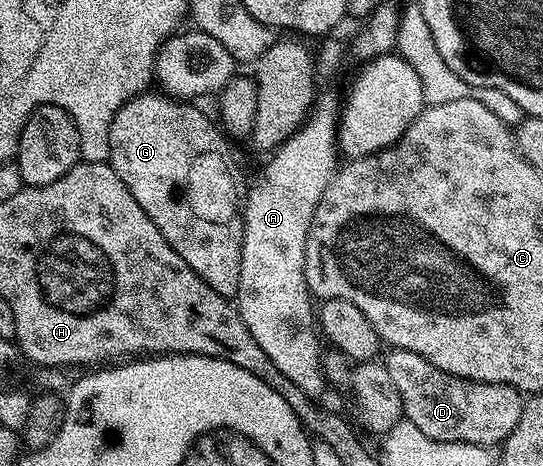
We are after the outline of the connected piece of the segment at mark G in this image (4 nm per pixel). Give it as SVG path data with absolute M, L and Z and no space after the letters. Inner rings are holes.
M145 92L139 94L137 98L128 99L122 109L114 116L114 124L110 124L110 156L108 157L108 162L114 168L114 172L118 172L122 184L126 184L126 188L130 188L130 196L134 196L134 200L138 200L142 212L146 212L146 216L150 216L150 220L154 220L158 232L162 232L162 236L166 236L170 248L174 248L174 252L178 252L178 256L182 256L182 260L186 260L186 264L190 264L190 268L194 268L194 272L198 272L198 276L202 276L202 280L206 280L206 284L210 284L210 288L214 288L214 292L218 292L223 298L231 299L238 288L238 272L242 264L246 182L244 186L244 178L240 175L240 166L236 163L236 158L232 155L231 148L228 147L230 145L229 139L222 133L221 127L213 119L212 123L196 107L199 105L188 100L169 98L163 92L152 93Z

